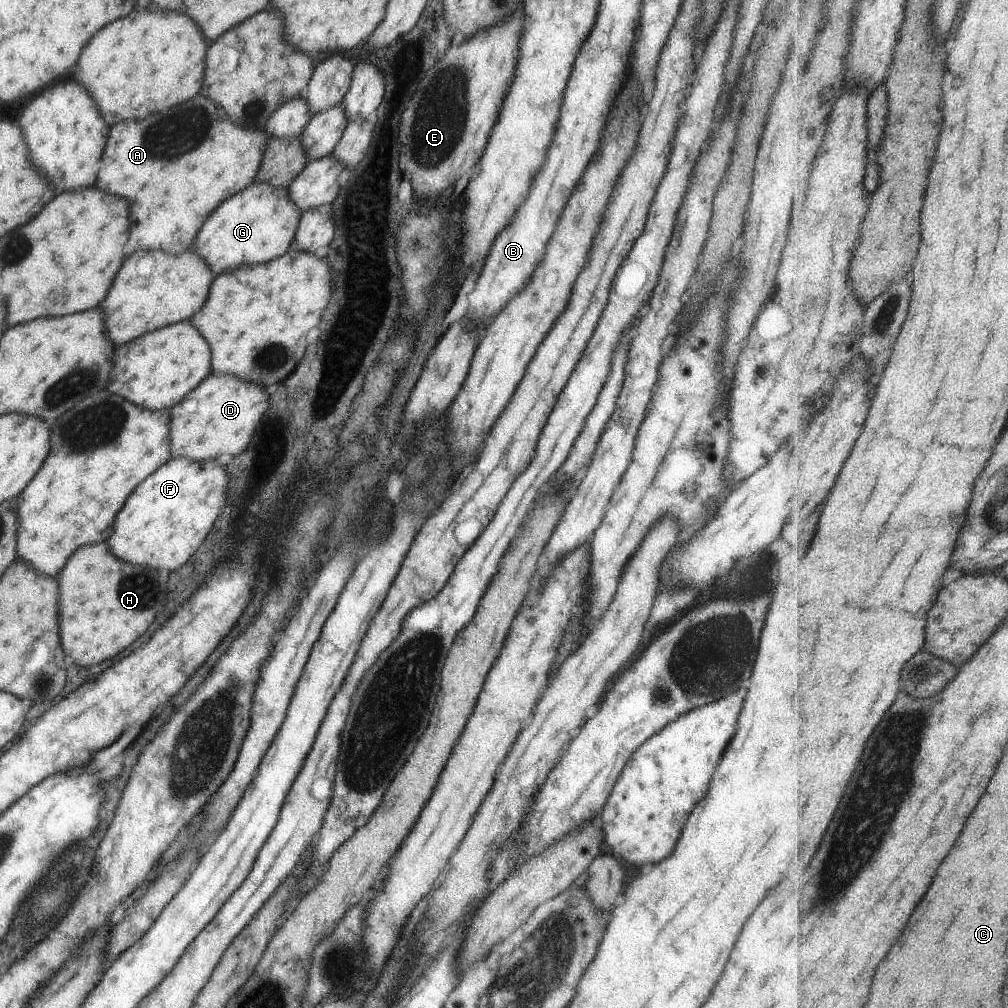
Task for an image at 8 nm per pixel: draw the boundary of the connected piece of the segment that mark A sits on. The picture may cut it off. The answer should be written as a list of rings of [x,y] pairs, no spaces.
[[[203,94],[163,112],[149,114],[143,120],[121,120],[115,126],[111,125],[93,187],[129,202],[131,232],[123,246],[123,257],[135,250],[160,250],[174,255],[191,248],[199,227],[213,209],[253,182],[266,138],[263,129],[237,126],[225,116],[225,112],[221,112],[221,108],[215,108],[211,100],[205,100]]]

